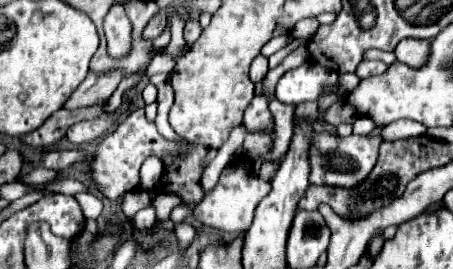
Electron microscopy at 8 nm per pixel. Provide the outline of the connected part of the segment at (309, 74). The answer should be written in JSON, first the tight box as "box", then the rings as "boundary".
{"box":[276,60,346,104],"boundary":[[[314,60],[304,62],[302,66],[288,70],[276,86],[276,98],[284,104],[302,104],[316,100],[322,88],[332,88],[340,100],[344,100],[346,90],[338,86],[338,74],[316,64]]]}

